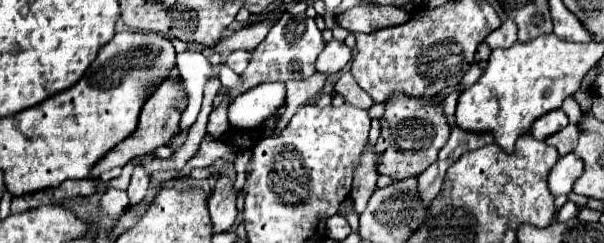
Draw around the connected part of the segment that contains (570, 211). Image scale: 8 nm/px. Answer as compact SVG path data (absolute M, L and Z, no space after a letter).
M569 200L569 202L557 212L557 220L559 220L559 222L565 222L565 220L569 220L569 218L575 218L577 212L579 212L579 206Z

